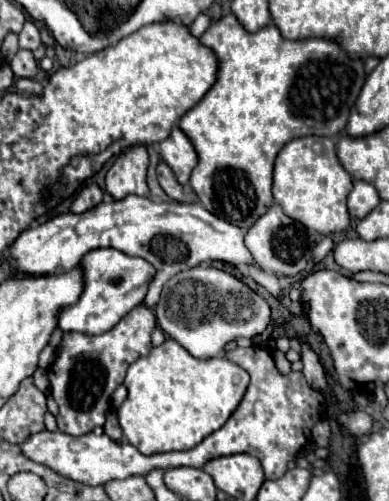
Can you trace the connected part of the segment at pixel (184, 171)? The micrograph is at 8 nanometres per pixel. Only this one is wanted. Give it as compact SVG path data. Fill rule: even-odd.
M174 127L172 133L160 143L160 155L164 163L168 163L176 173L180 183L186 185L192 169L198 163L198 155L192 141L188 139L188 135L184 135L184 131L180 131L180 127Z

